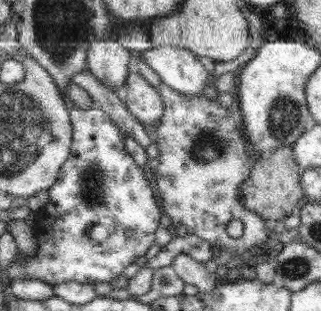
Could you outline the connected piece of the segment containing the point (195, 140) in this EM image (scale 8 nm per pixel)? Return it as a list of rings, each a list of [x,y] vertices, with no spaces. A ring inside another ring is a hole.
[[[141,60],[136,65],[137,73],[145,76],[151,85],[157,88],[163,99],[164,110],[161,122],[157,126],[156,142],[160,148],[160,156],[156,168],[156,184],[163,200],[162,208],[167,217],[171,218],[173,226],[185,226],[188,233],[193,234],[213,247],[225,248],[231,256],[233,254],[245,254],[253,246],[259,246],[271,238],[273,231],[269,232],[265,218],[259,213],[248,209],[241,202],[243,182],[251,175],[251,142],[245,133],[245,128],[237,126],[237,120],[233,118],[231,111],[223,108],[219,102],[206,98],[204,95],[185,95],[171,88],[165,81],[147,64]],[[233,219],[239,219],[244,225],[244,234],[233,238],[227,234],[227,226]]]

